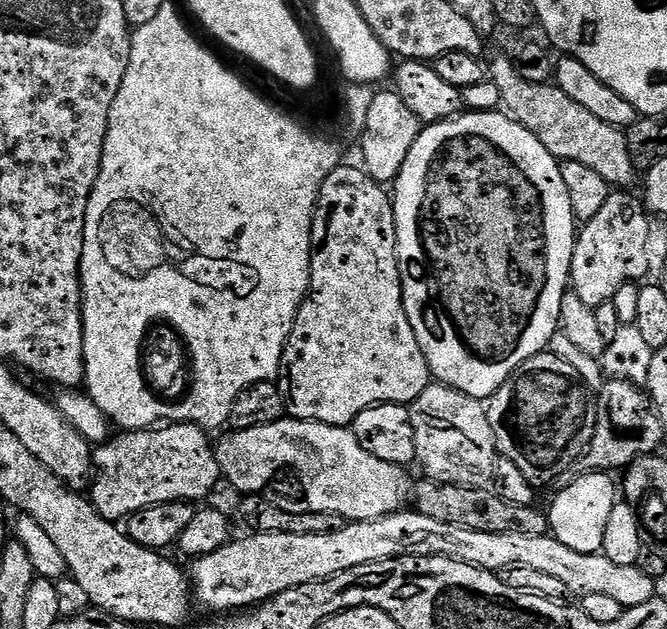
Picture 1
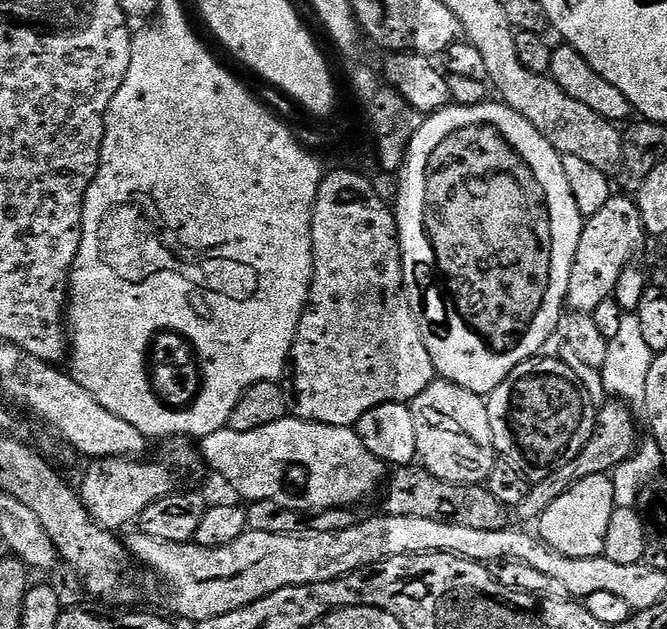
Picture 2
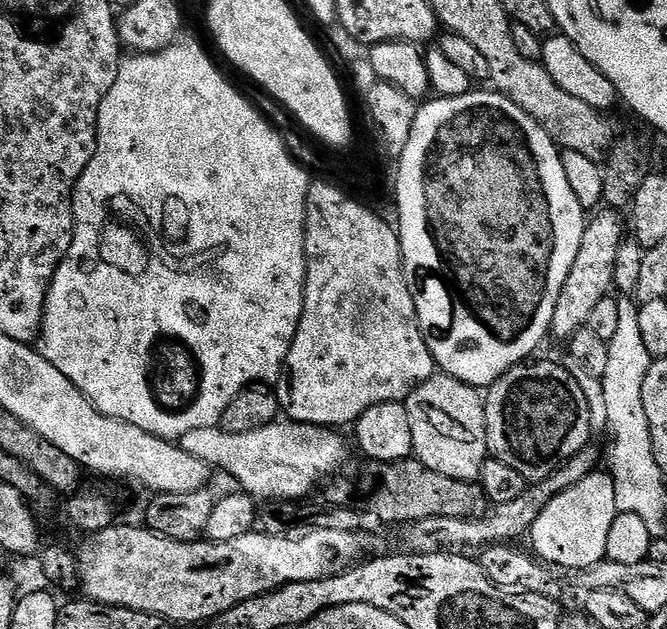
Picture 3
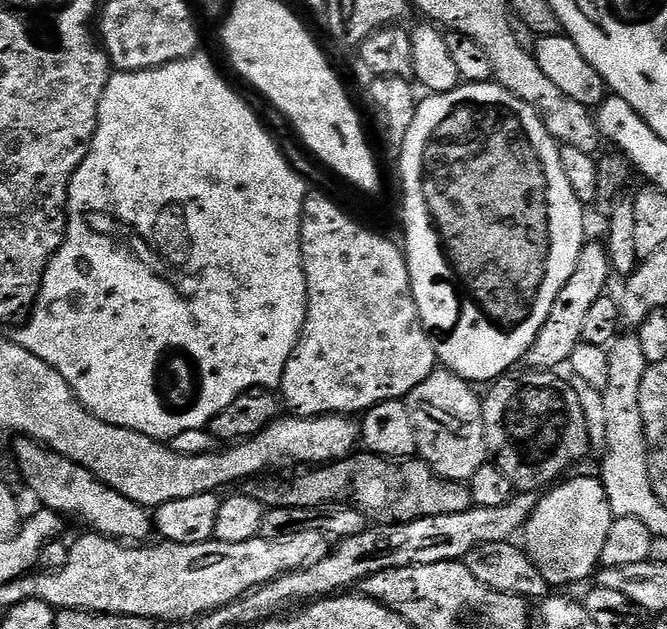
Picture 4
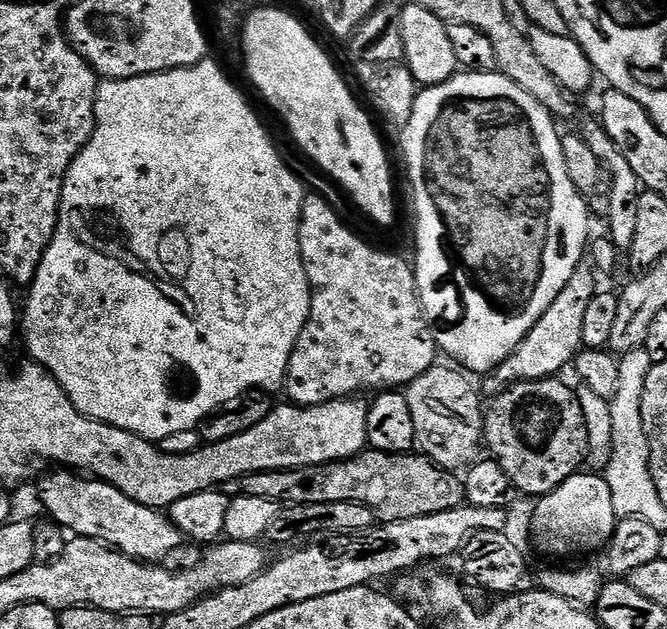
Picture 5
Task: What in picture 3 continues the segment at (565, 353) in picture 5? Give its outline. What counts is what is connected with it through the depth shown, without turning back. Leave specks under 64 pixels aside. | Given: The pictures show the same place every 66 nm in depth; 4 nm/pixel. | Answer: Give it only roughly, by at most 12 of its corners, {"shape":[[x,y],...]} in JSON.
{"shape":[[600,210],[584,225],[551,335],[587,325],[614,288],[626,220]]}

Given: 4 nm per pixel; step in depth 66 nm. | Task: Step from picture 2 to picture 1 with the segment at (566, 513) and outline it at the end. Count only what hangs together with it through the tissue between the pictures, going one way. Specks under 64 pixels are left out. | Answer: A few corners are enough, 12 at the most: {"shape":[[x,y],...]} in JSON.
{"shape":[[577,475],[547,509],[551,535],[582,554],[602,549],[618,484]]}

